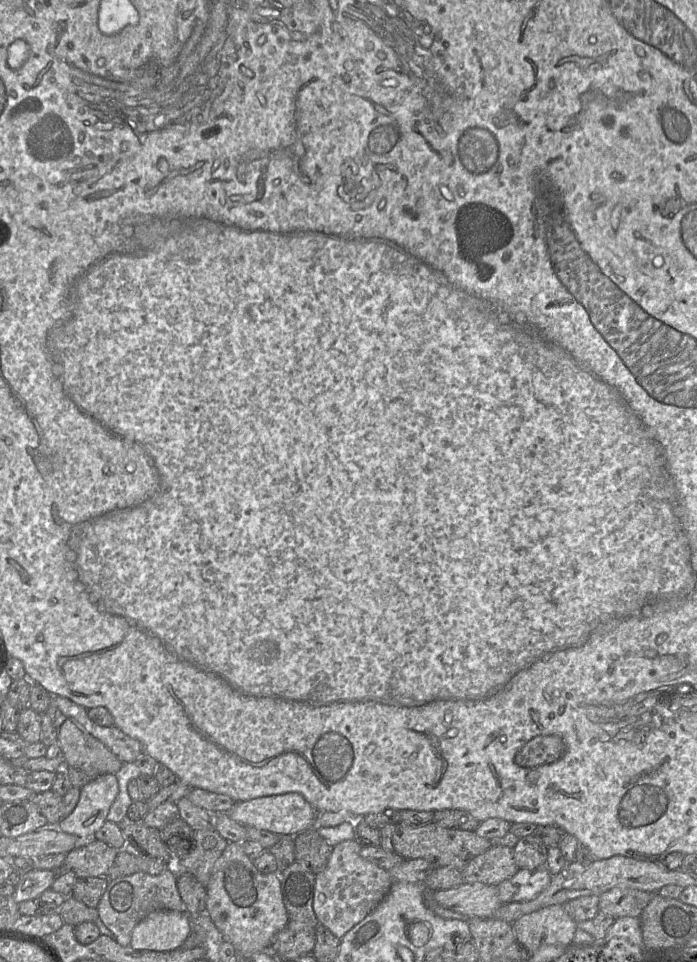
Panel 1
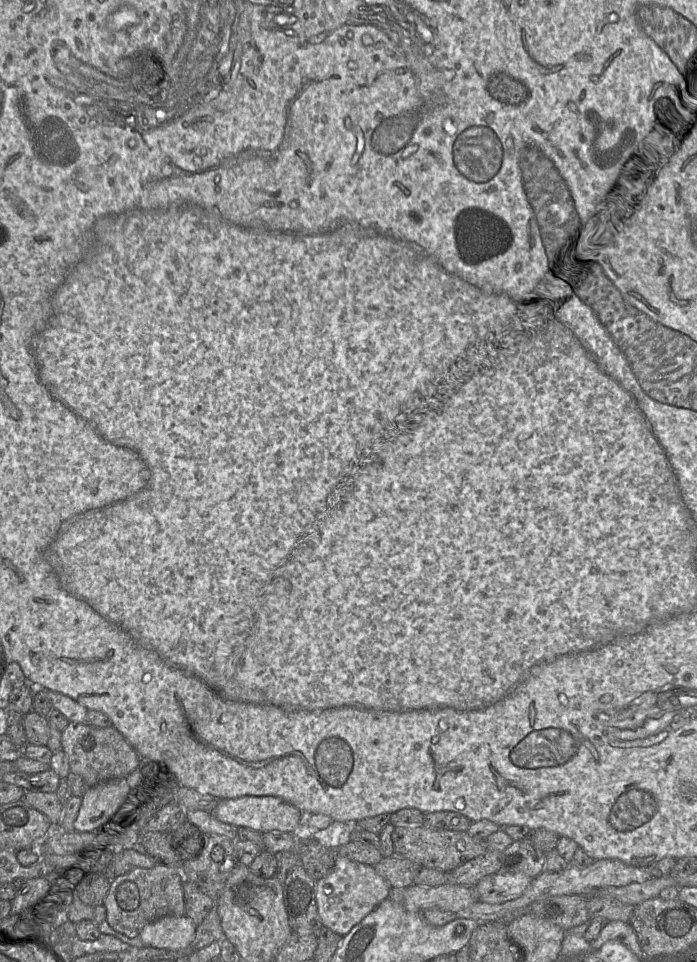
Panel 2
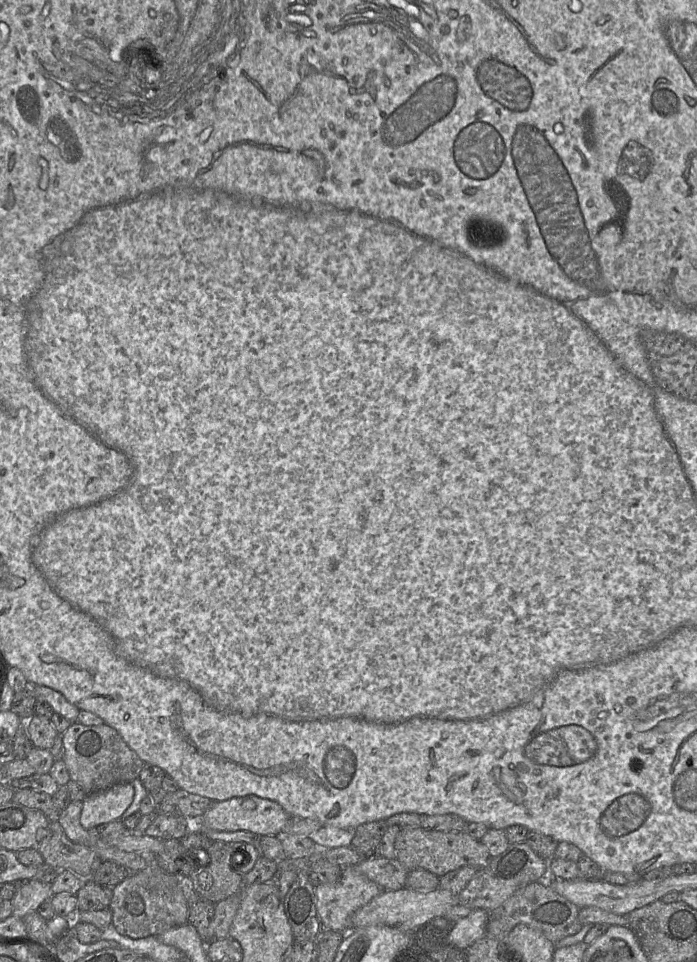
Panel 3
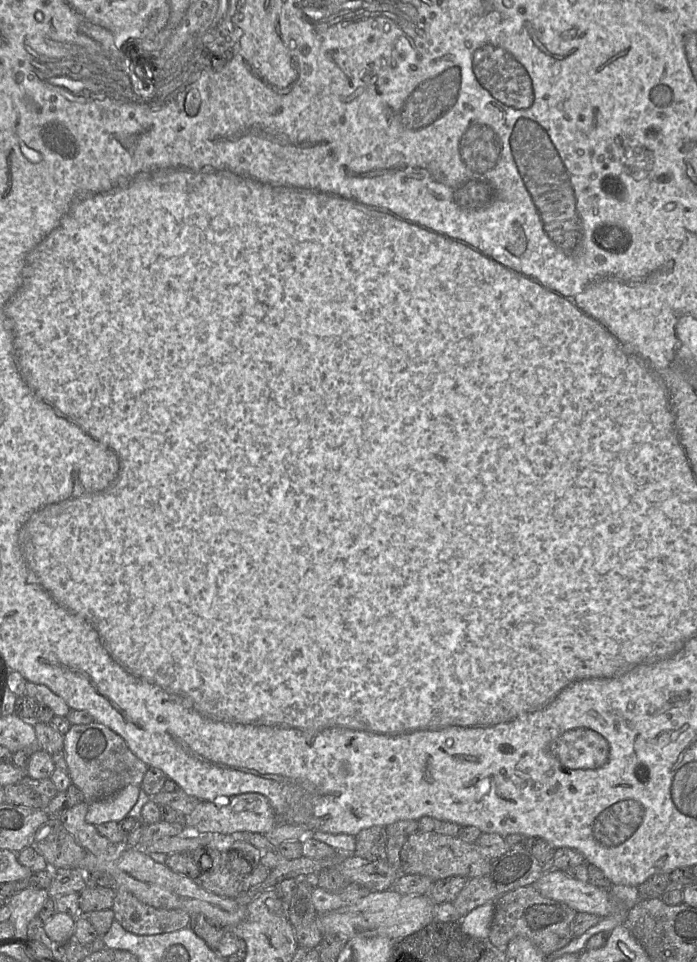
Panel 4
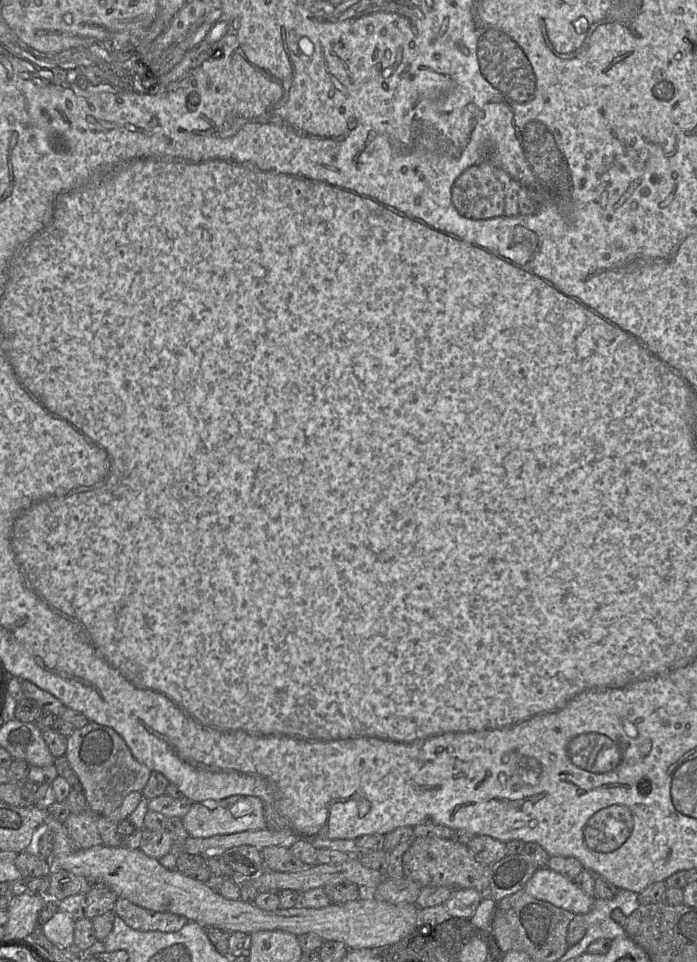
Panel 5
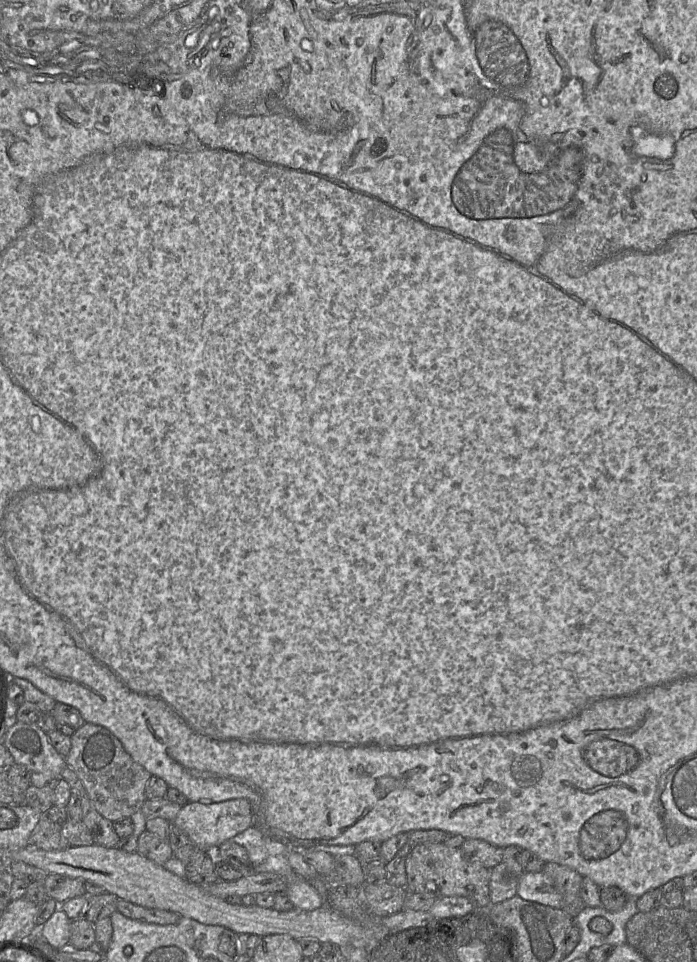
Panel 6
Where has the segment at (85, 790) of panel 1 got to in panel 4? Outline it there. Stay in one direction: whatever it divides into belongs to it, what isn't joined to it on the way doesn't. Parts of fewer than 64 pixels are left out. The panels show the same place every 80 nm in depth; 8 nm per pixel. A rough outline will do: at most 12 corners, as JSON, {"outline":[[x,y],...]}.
{"outline":[[128,785],[111,797],[88,803],[94,826],[122,821],[140,788]]}

